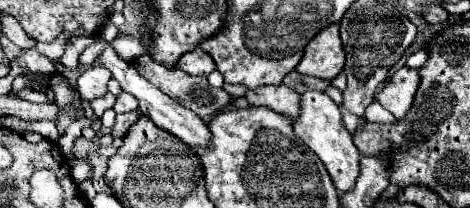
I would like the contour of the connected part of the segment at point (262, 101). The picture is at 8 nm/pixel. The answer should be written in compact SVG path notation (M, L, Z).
M281 84L277 88L263 86L263 88L255 88L255 90L247 90L245 100L249 102L249 106L269 106L275 112L289 116L291 120L295 120L299 114L299 94L291 88L287 88L285 84Z

